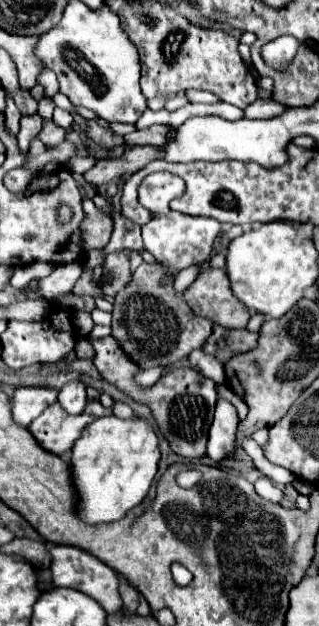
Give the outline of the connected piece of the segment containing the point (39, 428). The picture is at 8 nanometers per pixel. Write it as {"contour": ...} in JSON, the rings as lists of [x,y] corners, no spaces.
{"contour":[[[96,401],[88,403],[82,415],[68,415],[58,403],[54,403],[38,419],[34,419],[34,423],[30,423],[28,431],[44,451],[58,457],[68,457],[76,439],[82,435],[88,423],[110,413],[110,409],[102,407]]]}

